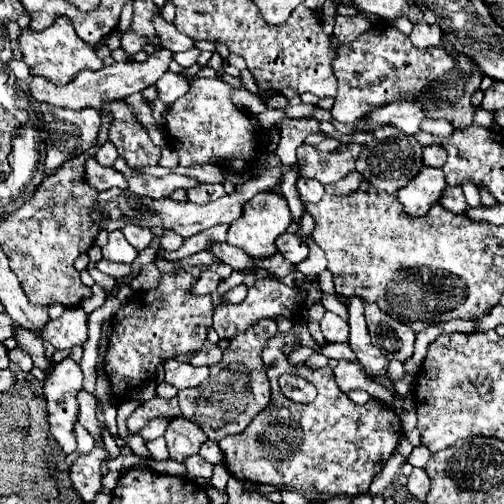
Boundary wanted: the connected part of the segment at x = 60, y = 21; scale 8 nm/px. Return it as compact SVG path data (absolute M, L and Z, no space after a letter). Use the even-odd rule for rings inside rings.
M59 16L55 20L55 24L51 24L43 32L33 34L31 28L21 32L19 50L23 54L25 64L29 64L31 74L33 76L43 76L43 78L51 80L53 84L67 84L67 82L75 80L77 72L81 72L81 70L99 70L99 68L103 68L103 60L97 56L95 48L91 48L89 44L83 44L83 40L79 40L79 36L75 34L71 22L65 16Z

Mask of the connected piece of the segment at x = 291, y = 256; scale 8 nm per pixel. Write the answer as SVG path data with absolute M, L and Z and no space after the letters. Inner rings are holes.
M287 232L281 234L275 244L277 244L279 254L281 254L285 260L289 260L291 264L299 264L299 262L303 262L303 260L309 256L309 246L307 246L307 242L305 242L303 238L295 236L295 234L287 234Z

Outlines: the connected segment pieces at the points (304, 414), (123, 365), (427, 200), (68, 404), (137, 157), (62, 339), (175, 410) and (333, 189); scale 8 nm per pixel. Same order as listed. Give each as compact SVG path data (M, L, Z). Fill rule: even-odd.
M301 320L293 322L293 328L287 334L275 334L263 348L263 364L271 382L271 402L269 406L253 418L253 422L235 436L225 436L219 446L223 452L223 464L241 482L253 482L253 484L271 484L271 486L287 486L303 492L305 496L315 494L331 494L331 496L357 496L369 492L371 480L381 472L389 456L395 452L397 442L401 438L401 420L395 414L393 406L379 402L371 398L367 404L355 404L351 402L335 384L333 370L329 366L325 368L311 368L307 362L301 364L289 364L289 356L283 352L283 346L299 348L297 330L301 326ZM283 372L291 372L297 376L307 378L317 388L317 398L311 404L295 404L289 398L285 398L279 390L277 378Z
M175 266L175 274L161 274L157 288L131 296L131 300L111 318L113 332L105 354L105 372L115 398L127 398L133 388L153 378L157 366L167 358L195 354L203 348L211 328L213 304L209 294L195 296L191 294L191 288L205 270L207 268L203 266Z
M425 166L405 188L399 190L399 202L405 206L409 216L427 216L445 190L445 176L441 168Z
M71 358L55 364L53 372L45 380L49 432L61 446L63 454L73 454L77 450L73 428L79 416L77 394L81 392L81 384L83 372Z
M123 100L107 102L101 108L101 114L113 118L109 126L109 142L115 144L117 154L125 158L131 170L139 170L145 166L155 166L161 158L161 150L151 142L147 130L133 116L131 108Z
M81 306L65 308L63 316L57 320L49 320L39 334L47 340L55 350L69 350L73 346L81 346L87 340L87 314Z
M151 398L143 402L129 418L127 418L127 430L131 436L139 434L141 428L151 420L151 418L175 418L179 416L179 402L177 398L163 400L163 398Z
M351 172L349 176L341 178L339 182L333 182L324 186L325 192L329 194L337 194L337 196L347 196L351 192L357 192L359 186L363 182L363 176L359 172Z

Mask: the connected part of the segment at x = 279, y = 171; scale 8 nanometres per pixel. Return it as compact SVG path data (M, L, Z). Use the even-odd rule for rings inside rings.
M273 166L273 168L267 168L265 172L245 180L241 186L235 188L233 194L225 194L221 196L219 200L213 200L211 204L203 204L203 206L197 206L197 204L191 204L191 202L175 202L171 198L161 198L161 200L155 200L155 198L141 198L137 194L131 194L127 190L119 190L119 188L109 188L105 192L101 192L95 200L95 208L91 208L91 220L95 220L99 224L99 228L107 230L107 232L113 232L115 228L119 228L117 224L121 224L123 220L127 222L133 222L137 226L147 226L147 228L155 228L155 226L161 226L161 228L169 228L169 230L175 230L177 234L181 234L183 238L187 236L193 236L197 232L203 232L215 224L231 224L239 218L243 206L259 192L269 192L273 190L281 180L283 180L283 174L289 172L291 166Z

